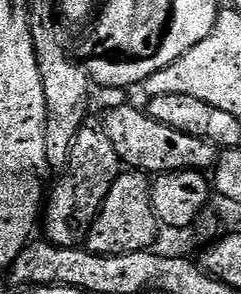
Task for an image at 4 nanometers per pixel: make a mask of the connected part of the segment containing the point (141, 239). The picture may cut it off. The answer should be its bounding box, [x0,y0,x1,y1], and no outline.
[84,170,160,256]

